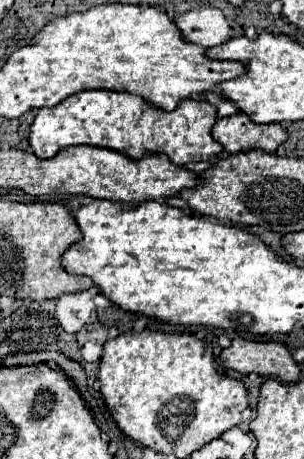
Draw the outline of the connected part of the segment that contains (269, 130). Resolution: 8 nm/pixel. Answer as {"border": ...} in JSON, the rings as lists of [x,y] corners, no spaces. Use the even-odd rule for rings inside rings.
{"border":[[[242,112],[220,118],[212,128],[212,136],[230,154],[248,152],[254,148],[260,148],[264,152],[276,152],[276,148],[288,138],[282,124],[254,124]]]}

